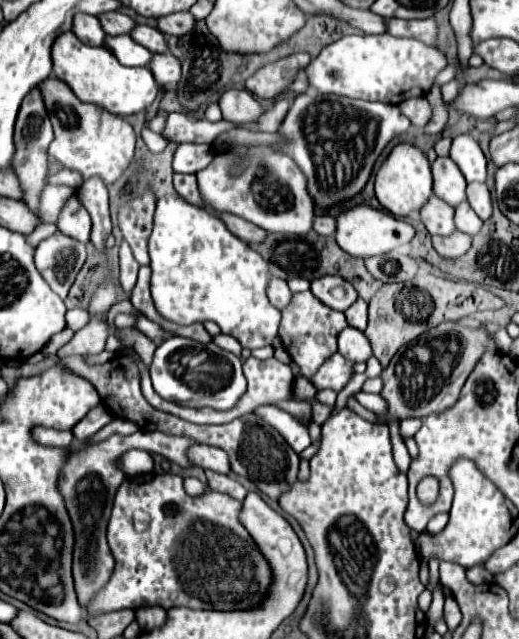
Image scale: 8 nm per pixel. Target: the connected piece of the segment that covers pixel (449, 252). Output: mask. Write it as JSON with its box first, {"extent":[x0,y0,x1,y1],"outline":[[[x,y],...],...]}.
{"extent":[433,232,471,258],"outline":[[[455,232],[451,236],[433,236],[433,248],[445,258],[459,258],[469,252],[471,236],[463,232]]]}

